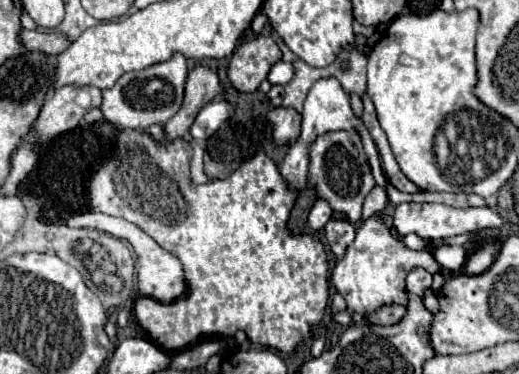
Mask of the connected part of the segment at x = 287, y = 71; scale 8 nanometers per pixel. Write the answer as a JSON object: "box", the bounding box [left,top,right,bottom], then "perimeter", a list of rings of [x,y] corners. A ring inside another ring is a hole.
{"box":[267,61,291,85],"perimeter":[[[285,61],[275,63],[267,75],[267,81],[271,85],[285,85],[287,81],[291,81],[291,63],[285,63]]]}

